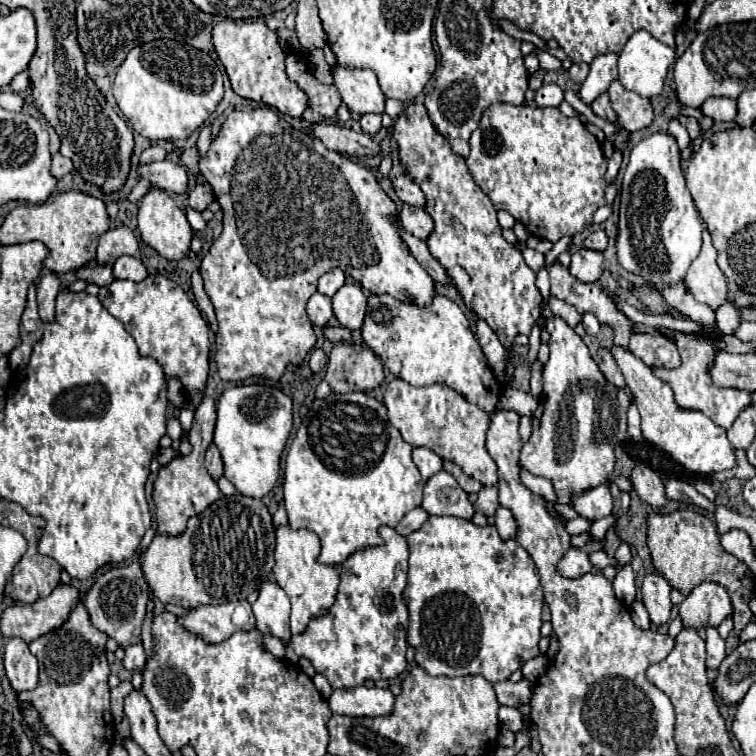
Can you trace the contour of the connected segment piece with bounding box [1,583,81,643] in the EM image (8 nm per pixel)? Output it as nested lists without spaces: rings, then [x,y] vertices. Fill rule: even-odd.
[[[61,583],[61,585],[57,585],[57,587],[51,591],[51,595],[47,595],[47,597],[35,601],[33,605],[13,603],[13,605],[7,607],[7,609],[3,611],[3,615],[1,615],[1,633],[3,633],[5,637],[21,637],[25,643],[31,643],[31,641],[35,641],[37,637],[41,637],[41,635],[45,635],[45,633],[49,633],[49,631],[53,631],[53,629],[59,629],[59,627],[67,621],[69,613],[75,609],[75,605],[79,603],[79,599],[81,599],[81,591],[79,591],[77,587],[73,587],[73,585],[63,585],[63,583]]]

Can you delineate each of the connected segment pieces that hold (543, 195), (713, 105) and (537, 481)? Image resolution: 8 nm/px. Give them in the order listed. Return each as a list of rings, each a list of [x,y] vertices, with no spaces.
[[[509,103],[491,105],[483,113],[479,129],[475,129],[471,135],[467,167],[497,209],[509,211],[533,237],[547,239],[551,243],[559,241],[561,237],[573,237],[587,231],[593,223],[593,213],[605,205],[607,159],[603,155],[601,143],[577,117],[563,115],[559,107],[517,107]]]
[[[707,99],[701,111],[713,121],[735,121],[737,117],[737,101],[735,99]]]
[[[519,467],[519,477],[521,477],[521,483],[531,489],[535,495],[543,497],[543,499],[549,499],[555,503],[555,491],[551,487],[551,481],[549,479],[543,479],[543,477],[535,477],[533,473],[525,471],[523,467]]]

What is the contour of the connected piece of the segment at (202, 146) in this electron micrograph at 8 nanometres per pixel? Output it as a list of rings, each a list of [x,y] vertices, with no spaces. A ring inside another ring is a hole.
[[[205,125],[205,127],[201,127],[199,139],[197,139],[197,151],[199,151],[199,157],[203,157],[203,155],[207,153],[209,143],[211,143],[211,127]]]

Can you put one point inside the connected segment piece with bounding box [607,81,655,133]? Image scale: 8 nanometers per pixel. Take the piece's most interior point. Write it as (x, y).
(633, 112)

